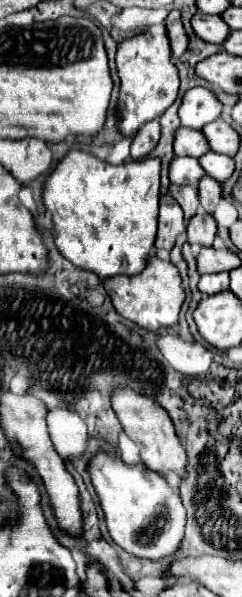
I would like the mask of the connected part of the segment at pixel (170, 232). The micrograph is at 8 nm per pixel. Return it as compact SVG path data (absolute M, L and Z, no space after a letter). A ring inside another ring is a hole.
M163 194L159 200L159 230L157 230L157 248L171 250L175 246L175 240L179 234L185 232L185 218L181 206L171 198L171 194Z

